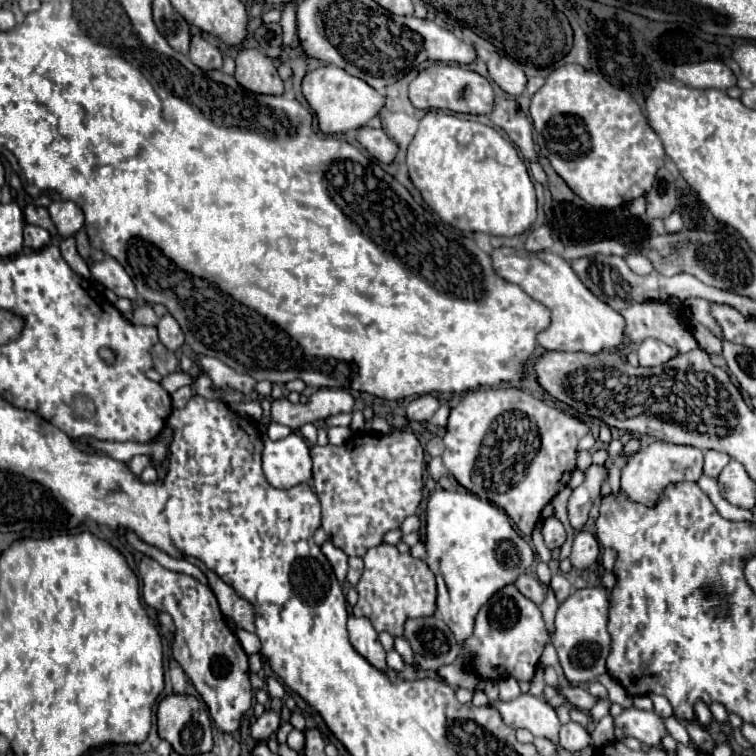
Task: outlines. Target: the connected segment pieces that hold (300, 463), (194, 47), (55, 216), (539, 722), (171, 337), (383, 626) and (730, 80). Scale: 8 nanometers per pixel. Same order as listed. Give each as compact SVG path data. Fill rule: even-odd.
M290 433L280 441L264 437L262 471L266 481L278 489L290 489L298 483L310 481L312 461L308 445L298 433Z
M194 35L190 45L190 61L194 61L194 65L198 65L204 71L214 71L214 69L222 69L224 59L218 47L210 45L200 35Z
M52 201L48 211L62 237L72 237L84 227L84 213L74 201Z
M492 681L484 683L484 693L488 695L490 705L502 715L502 721L514 729L524 727L536 737L546 737L552 743L558 743L560 721L554 707L544 697L534 697L522 693L512 701L502 701L498 697L498 685Z
M166 313L160 319L160 323L158 323L158 335L160 335L160 343L166 349L170 349L170 351L176 351L184 343L184 333L182 333L178 321L170 313Z
M388 543L366 551L364 571L356 589L360 597L352 613L366 615L378 633L388 631L390 635L402 635L402 625L408 617L426 617L436 609L436 581L428 565L422 559L416 561L410 555L398 553L398 549ZM416 563L420 563L420 569Z
M718 59L678 65L674 71L674 77L694 89L722 89L722 91L726 91L730 87L736 87L736 83L738 83L738 77L732 73L732 69Z

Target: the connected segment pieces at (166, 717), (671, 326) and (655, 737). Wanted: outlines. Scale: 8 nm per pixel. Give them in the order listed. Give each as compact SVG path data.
M166 695L158 703L158 735L174 747L180 755L194 755L194 753L206 753L212 749L212 725L210 725L210 715L204 703L194 697L194 695Z
M634 303L624 309L622 315L626 319L626 335L634 343L654 337L670 347L676 347L680 353L688 353L690 349L698 347L692 329L664 303Z
M636 707L624 709L622 715L614 717L614 725L620 727L628 737L636 737L642 745L658 747L666 735L662 719L652 711L640 711Z

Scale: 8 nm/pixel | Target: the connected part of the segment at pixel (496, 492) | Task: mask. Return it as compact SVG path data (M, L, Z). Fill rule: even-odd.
M508 387L508 389L468 391L468 395L464 395L462 401L450 411L444 435L446 451L442 453L442 461L460 485L464 485L480 499L486 499L502 507L510 515L510 519L518 525L520 533L524 537L530 537L536 521L540 519L540 511L570 481L570 475L576 469L578 459L576 445L588 431L590 429L584 421L546 405L544 401L524 393L522 389Z

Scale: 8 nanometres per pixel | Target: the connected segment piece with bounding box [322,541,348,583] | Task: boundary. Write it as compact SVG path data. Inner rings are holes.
M326 541L326 543L322 545L322 553L324 553L324 555L326 555L326 559L332 563L334 573L336 573L338 581L342 583L342 581L344 581L344 577L346 577L346 569L348 569L348 565L346 565L348 555L346 555L342 549L338 549L336 545L332 545L330 541Z

